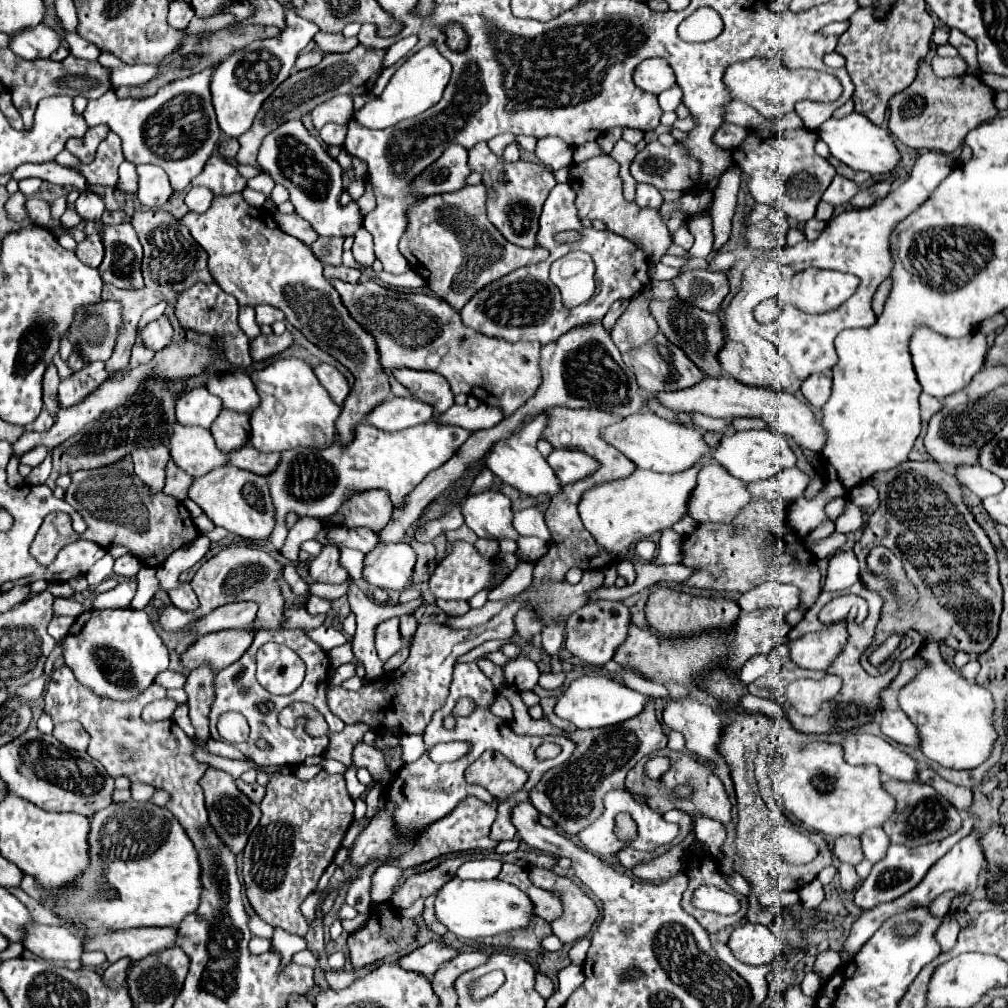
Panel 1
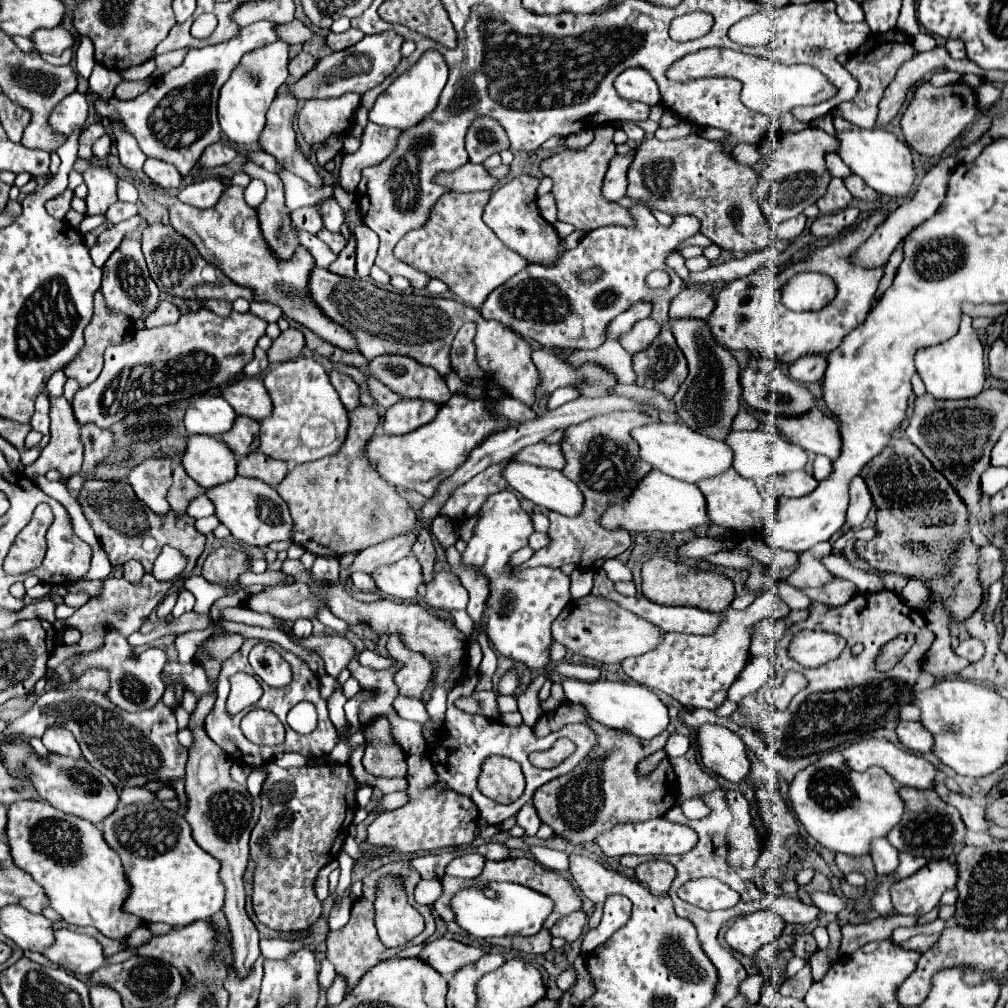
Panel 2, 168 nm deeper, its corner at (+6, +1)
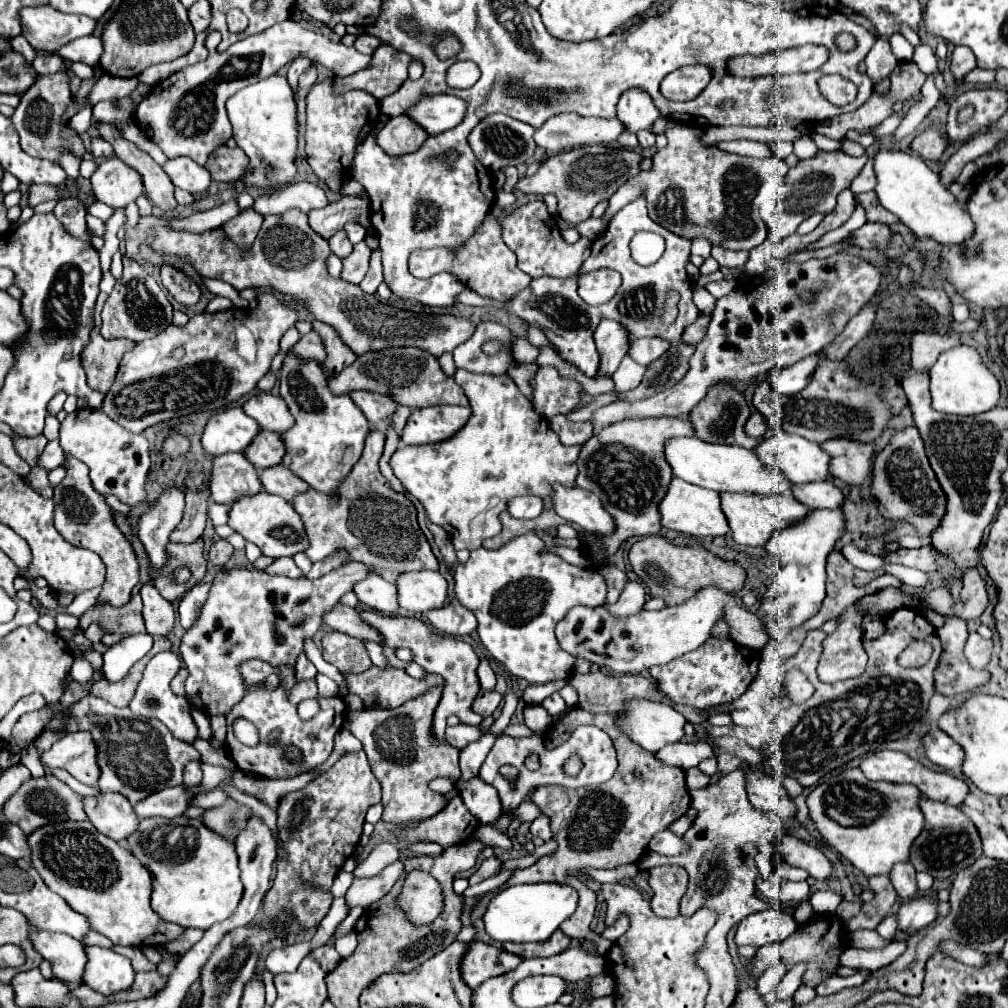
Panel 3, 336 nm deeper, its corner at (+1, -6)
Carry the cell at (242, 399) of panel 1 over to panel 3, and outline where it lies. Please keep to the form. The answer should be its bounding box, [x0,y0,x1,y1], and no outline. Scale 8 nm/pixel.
[243,393,295,435]

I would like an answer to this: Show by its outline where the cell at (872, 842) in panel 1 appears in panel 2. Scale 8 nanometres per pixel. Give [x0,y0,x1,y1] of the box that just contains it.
[870,838,898,876]

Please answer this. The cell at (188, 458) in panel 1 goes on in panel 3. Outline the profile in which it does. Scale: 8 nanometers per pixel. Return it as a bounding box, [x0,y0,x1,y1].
[211,453,263,505]

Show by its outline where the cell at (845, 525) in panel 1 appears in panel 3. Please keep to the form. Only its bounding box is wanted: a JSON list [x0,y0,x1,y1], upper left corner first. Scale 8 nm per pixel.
[649,637,759,711]

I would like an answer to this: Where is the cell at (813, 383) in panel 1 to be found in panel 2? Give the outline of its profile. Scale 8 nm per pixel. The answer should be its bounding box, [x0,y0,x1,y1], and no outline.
[788,356,826,384]

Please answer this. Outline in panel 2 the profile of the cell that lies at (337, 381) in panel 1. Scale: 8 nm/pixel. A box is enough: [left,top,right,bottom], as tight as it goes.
[328,368,360,410]

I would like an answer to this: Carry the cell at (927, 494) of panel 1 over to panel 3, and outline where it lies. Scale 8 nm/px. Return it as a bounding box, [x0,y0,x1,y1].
[871,425,945,537]

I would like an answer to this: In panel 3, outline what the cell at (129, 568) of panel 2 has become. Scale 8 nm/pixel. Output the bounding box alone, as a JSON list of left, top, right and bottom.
[141,583,175,635]

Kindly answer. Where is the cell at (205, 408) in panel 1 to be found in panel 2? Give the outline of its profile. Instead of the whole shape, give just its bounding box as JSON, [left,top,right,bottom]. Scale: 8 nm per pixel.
[184,396,236,436]

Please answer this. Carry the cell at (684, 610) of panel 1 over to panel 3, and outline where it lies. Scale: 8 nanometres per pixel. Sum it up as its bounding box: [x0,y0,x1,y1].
[629,537,745,605]

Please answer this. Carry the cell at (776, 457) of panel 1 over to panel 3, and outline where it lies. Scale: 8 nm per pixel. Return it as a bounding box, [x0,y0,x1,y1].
[757,431,829,483]

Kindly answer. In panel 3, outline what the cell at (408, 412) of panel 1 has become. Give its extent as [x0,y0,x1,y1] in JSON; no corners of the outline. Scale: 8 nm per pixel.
[403,407,471,445]

